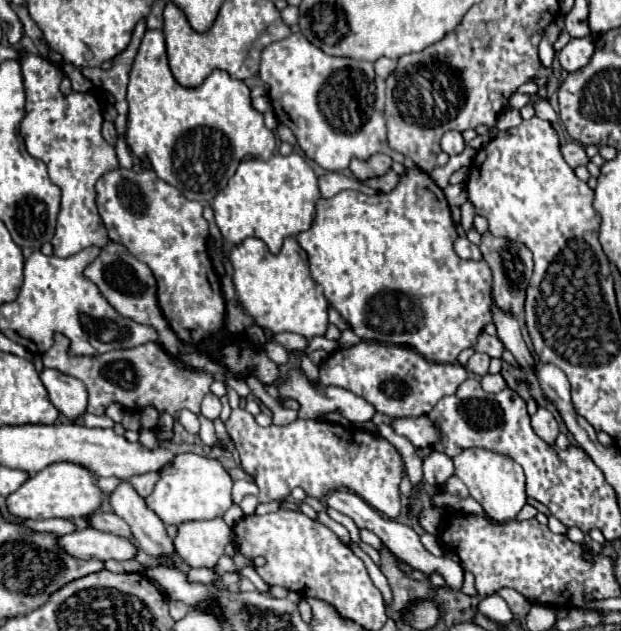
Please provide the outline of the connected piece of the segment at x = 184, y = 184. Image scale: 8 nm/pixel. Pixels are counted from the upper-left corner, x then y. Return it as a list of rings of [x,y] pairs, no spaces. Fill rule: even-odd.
[[[147,31],[139,53],[135,57],[133,69],[129,73],[129,121],[127,121],[127,143],[133,155],[139,159],[151,159],[155,173],[175,185],[187,199],[193,201],[213,201],[213,197],[227,185],[227,179],[235,175],[235,169],[245,159],[269,159],[275,151],[275,135],[263,123],[263,113],[251,105],[251,91],[241,79],[233,79],[227,71],[215,69],[199,87],[189,89],[175,81],[167,51],[163,45],[161,31]]]

